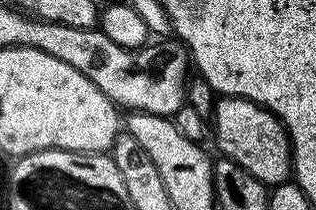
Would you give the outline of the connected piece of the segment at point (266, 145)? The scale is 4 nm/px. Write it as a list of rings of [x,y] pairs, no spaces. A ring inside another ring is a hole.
[[[223,96],[215,103],[214,118],[213,140],[215,136],[215,142],[219,145],[218,153],[222,157],[241,164],[249,176],[257,176],[257,180],[268,188],[277,187],[292,177],[291,138],[273,112],[244,98]]]

